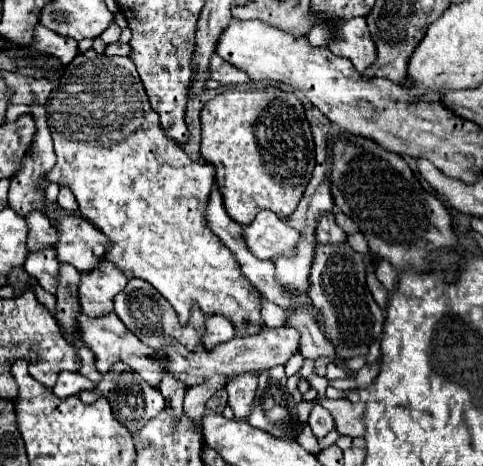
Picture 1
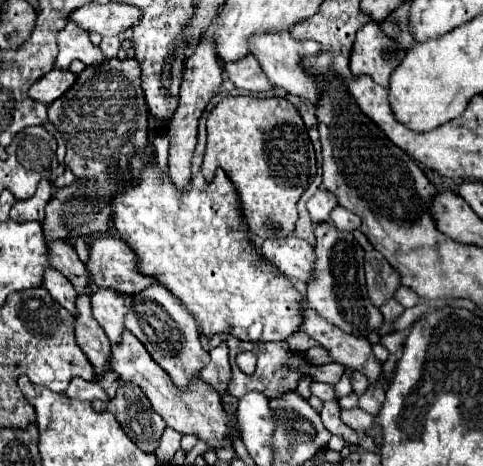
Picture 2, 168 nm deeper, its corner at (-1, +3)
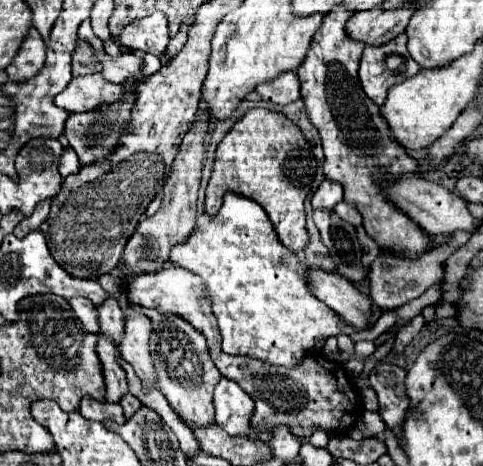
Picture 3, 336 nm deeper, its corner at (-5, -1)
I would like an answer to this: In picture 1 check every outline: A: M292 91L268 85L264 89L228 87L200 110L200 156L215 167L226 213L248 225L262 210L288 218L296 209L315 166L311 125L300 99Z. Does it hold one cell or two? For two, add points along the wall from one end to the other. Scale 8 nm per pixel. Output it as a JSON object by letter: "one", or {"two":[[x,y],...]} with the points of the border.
{"A":"one"}

